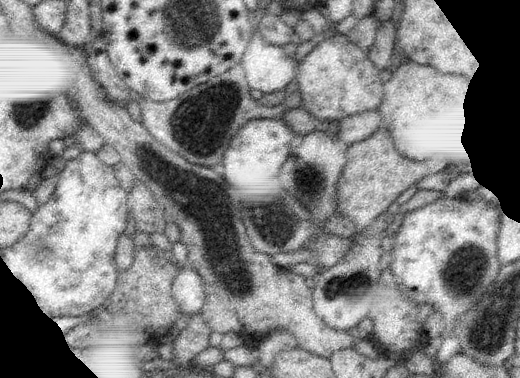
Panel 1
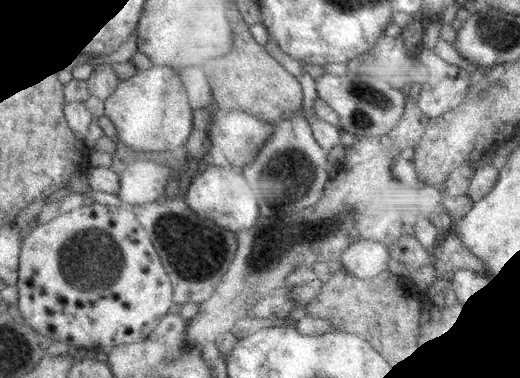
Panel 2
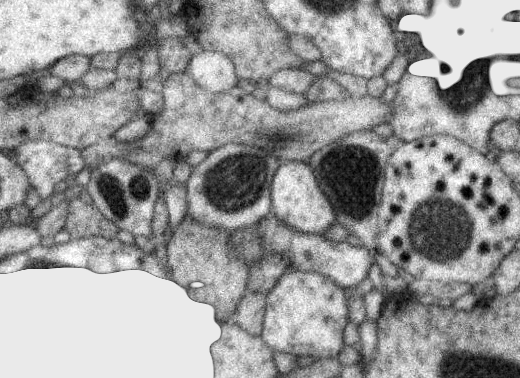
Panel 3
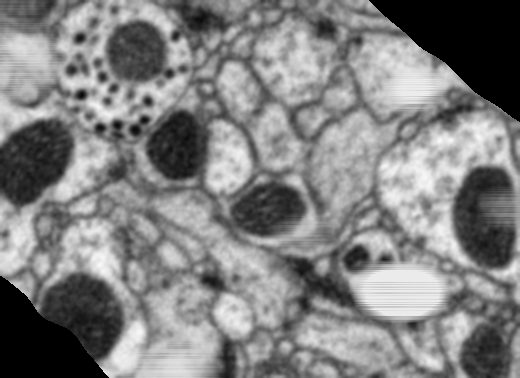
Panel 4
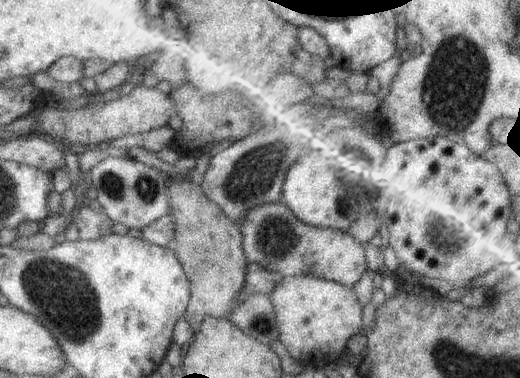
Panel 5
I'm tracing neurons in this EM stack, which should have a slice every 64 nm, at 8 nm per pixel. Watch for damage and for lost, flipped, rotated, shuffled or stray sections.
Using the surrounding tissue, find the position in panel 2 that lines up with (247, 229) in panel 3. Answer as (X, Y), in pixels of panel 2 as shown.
(247, 149)

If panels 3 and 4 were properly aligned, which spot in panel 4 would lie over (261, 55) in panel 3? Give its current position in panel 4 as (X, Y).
(182, 298)

